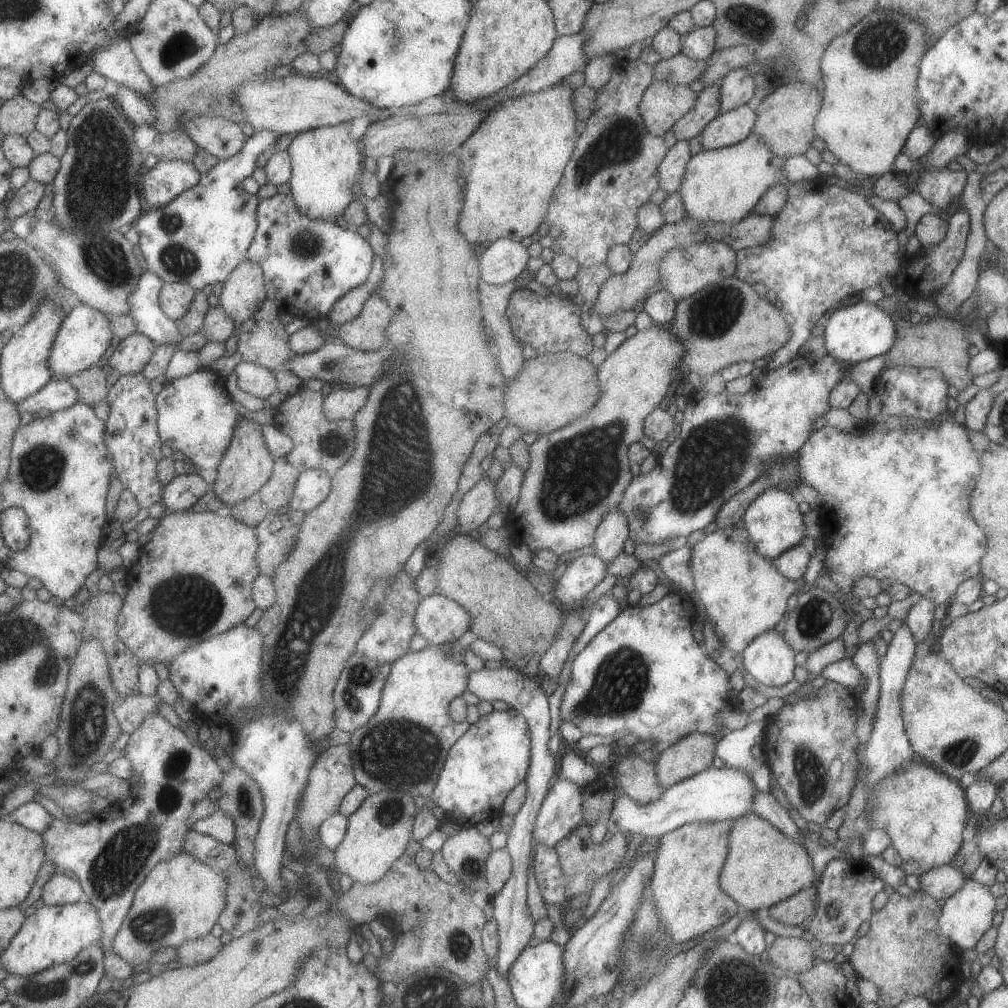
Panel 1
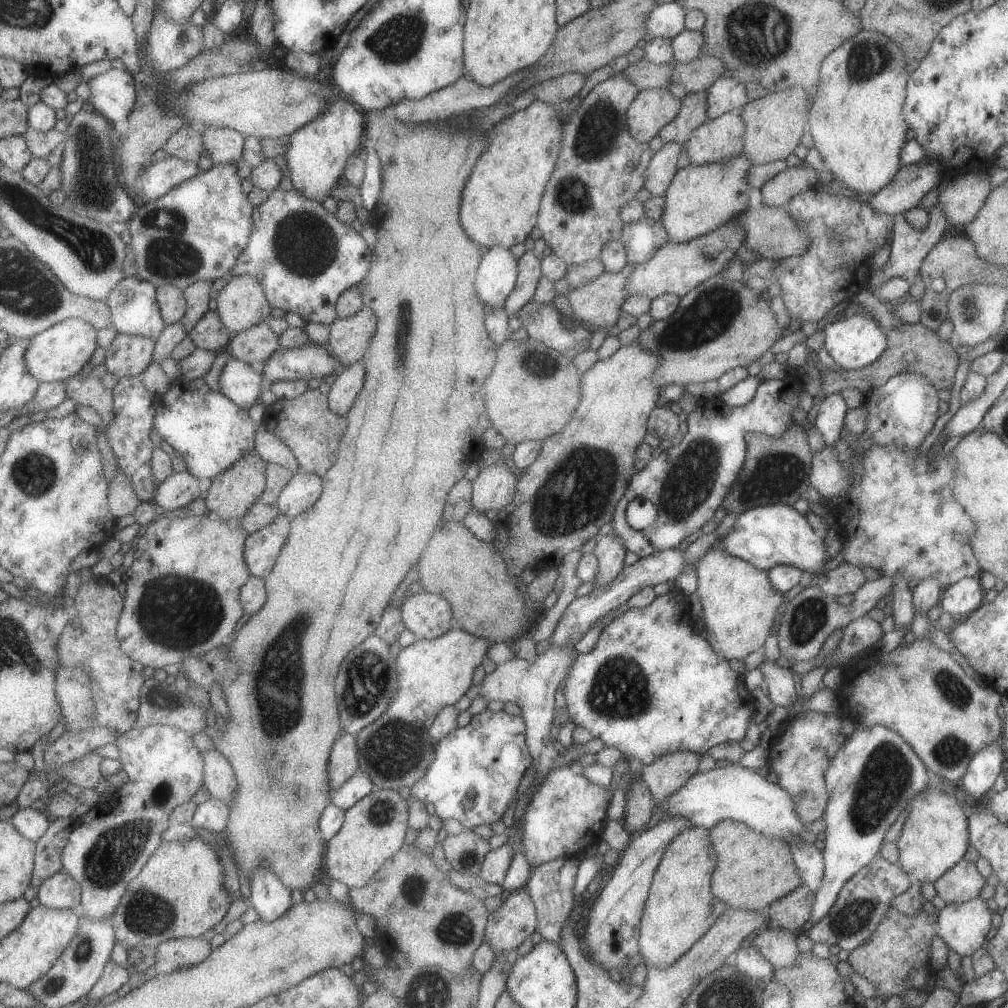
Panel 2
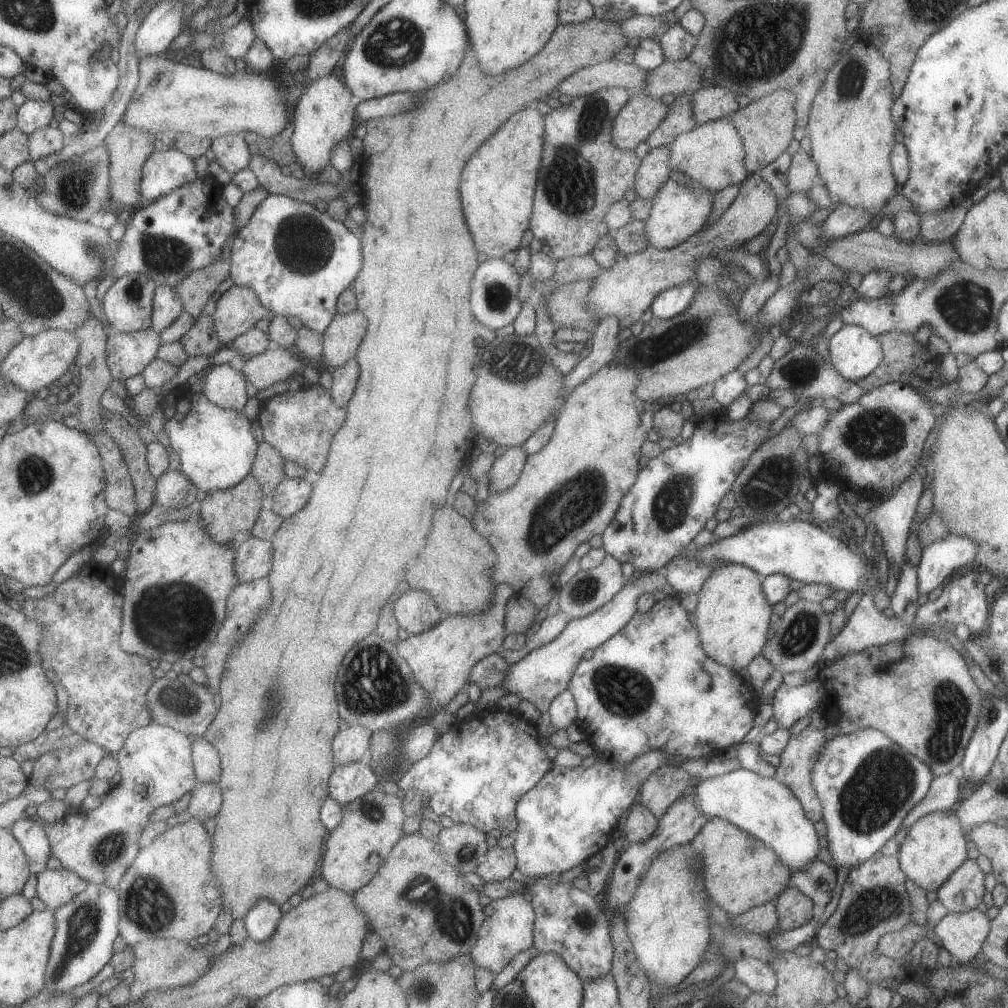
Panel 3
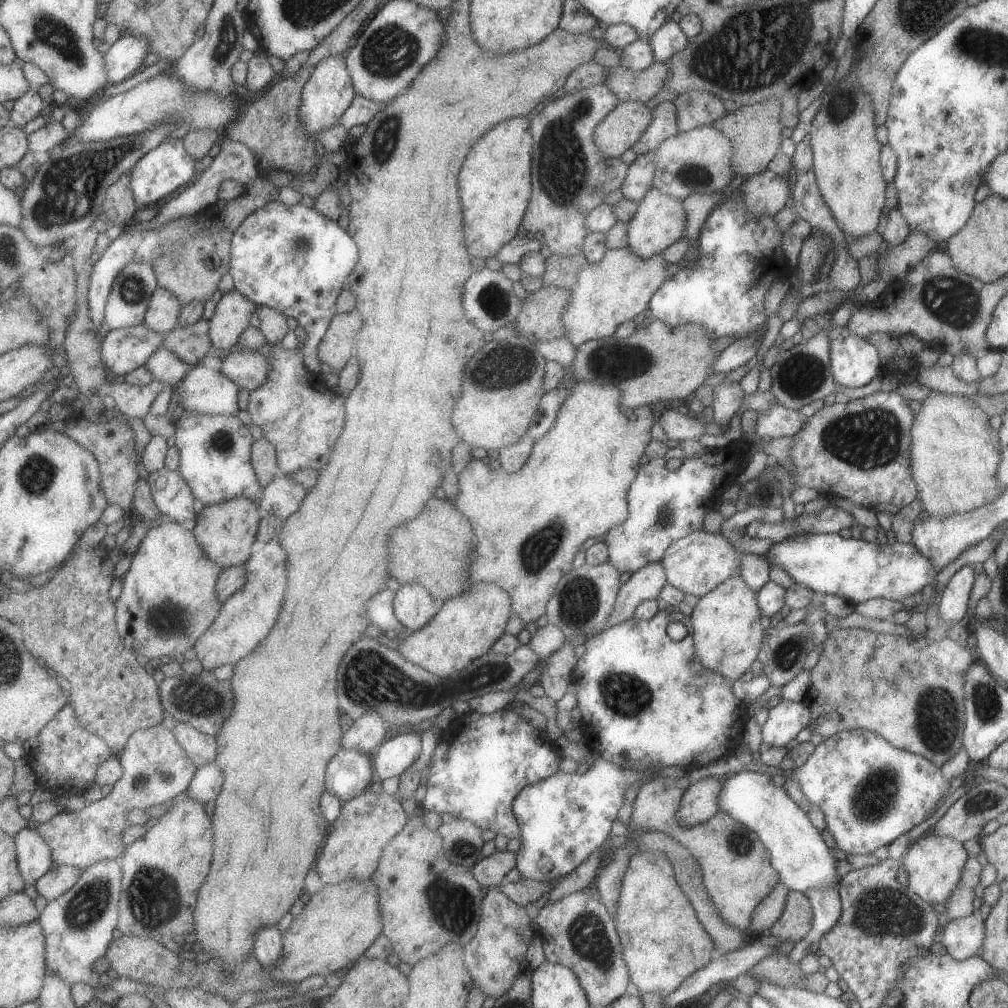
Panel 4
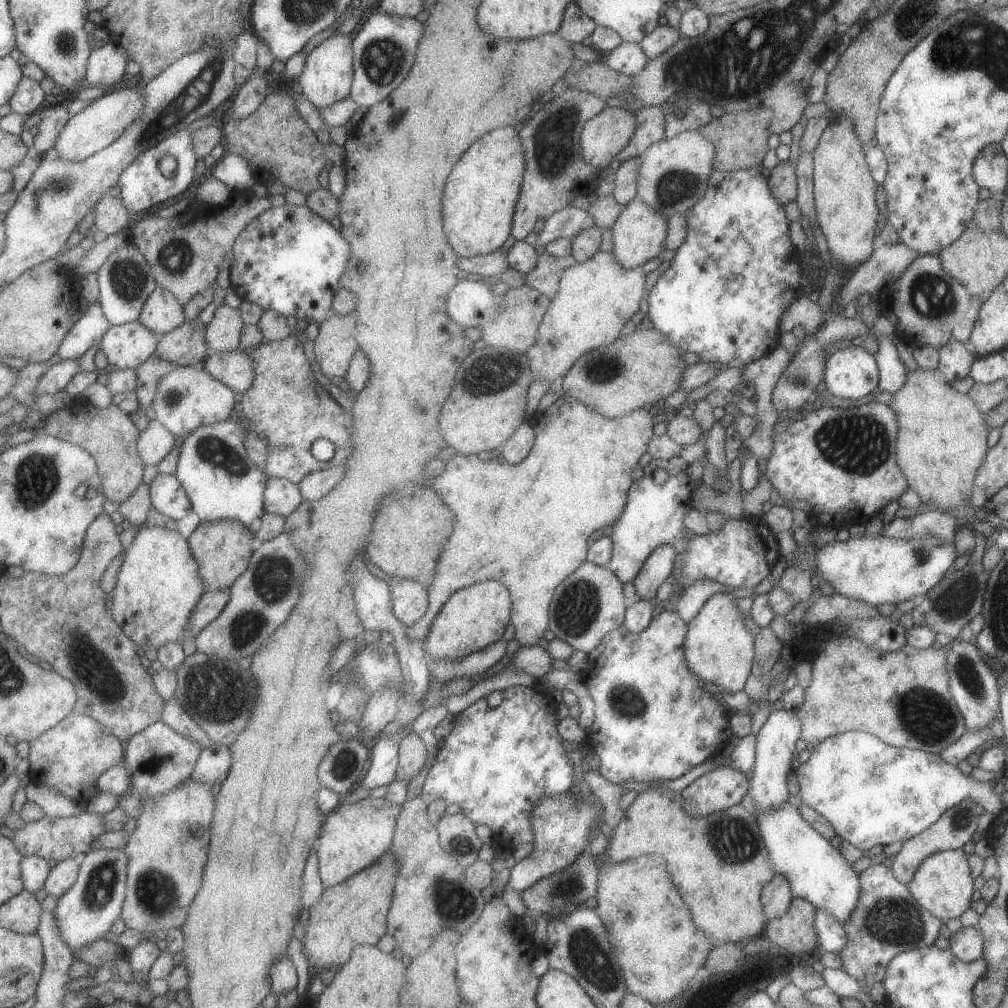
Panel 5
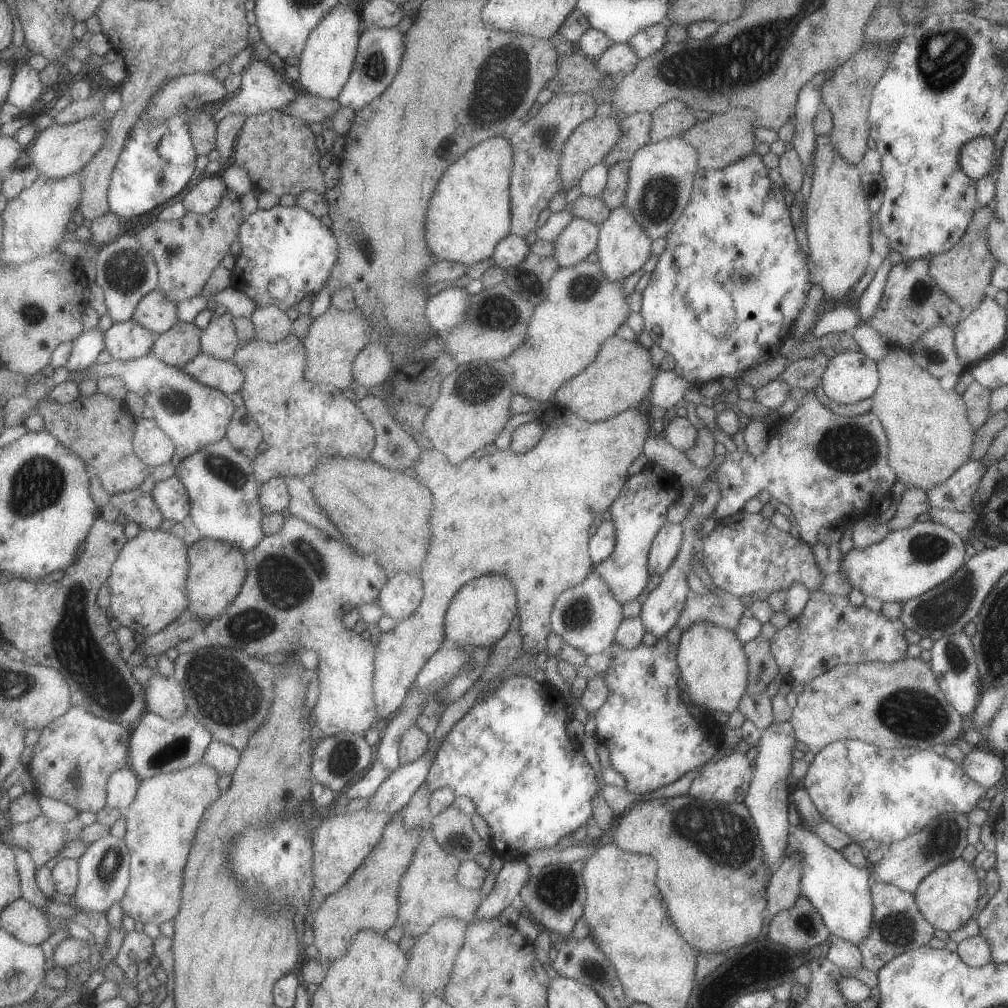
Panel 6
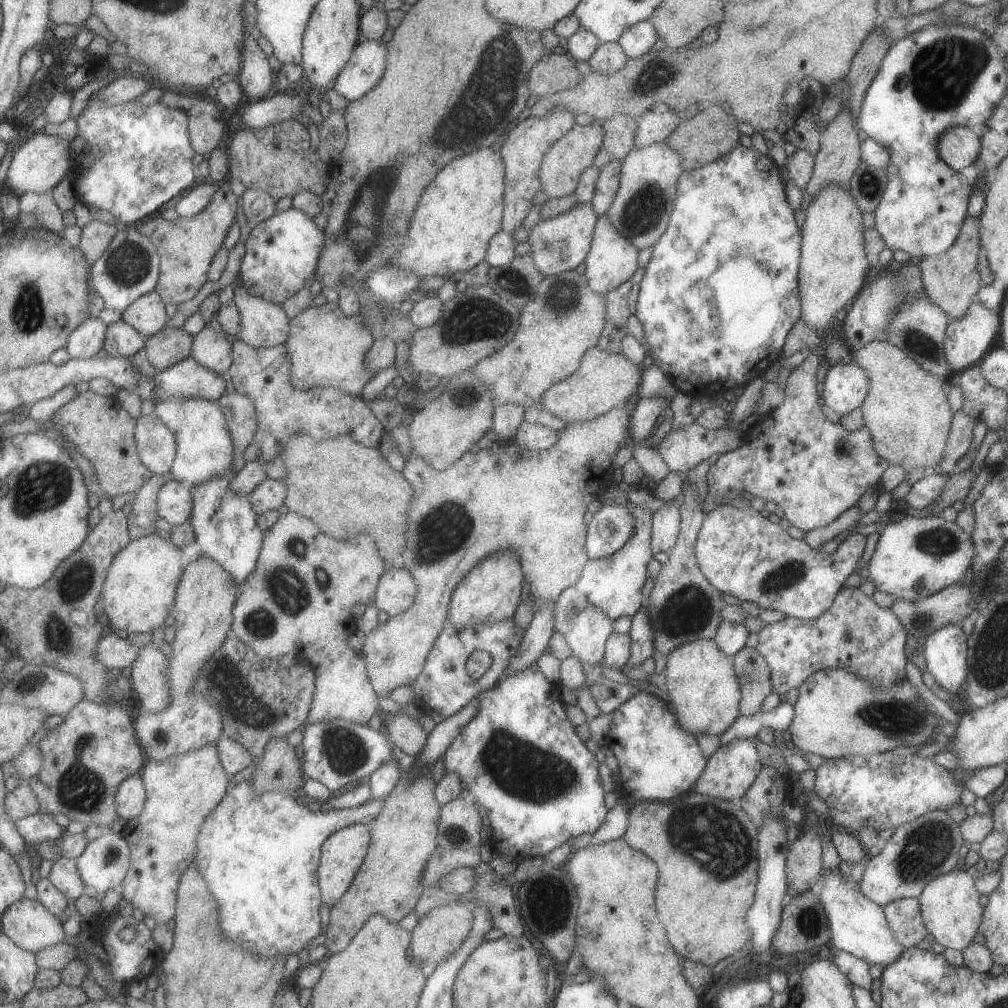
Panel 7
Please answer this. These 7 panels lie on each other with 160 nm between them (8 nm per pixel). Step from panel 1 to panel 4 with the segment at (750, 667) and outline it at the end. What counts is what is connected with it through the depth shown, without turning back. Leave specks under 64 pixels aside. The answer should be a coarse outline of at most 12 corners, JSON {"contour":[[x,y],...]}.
{"contour":[[781,699],[768,710],[762,741],[782,746],[809,724],[804,701]]}

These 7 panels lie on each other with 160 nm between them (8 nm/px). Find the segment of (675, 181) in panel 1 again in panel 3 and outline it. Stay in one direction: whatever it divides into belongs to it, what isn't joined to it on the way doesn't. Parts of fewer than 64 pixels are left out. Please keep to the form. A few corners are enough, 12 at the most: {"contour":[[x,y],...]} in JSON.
{"contour":[[669,147],[640,159],[632,189],[653,200],[671,169]]}

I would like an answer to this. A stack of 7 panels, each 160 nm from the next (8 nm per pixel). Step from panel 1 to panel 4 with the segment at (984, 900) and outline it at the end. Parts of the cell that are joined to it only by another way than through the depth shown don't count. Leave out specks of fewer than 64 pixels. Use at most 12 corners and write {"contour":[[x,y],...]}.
{"contour":[[978,912],[950,919],[939,936],[956,961],[977,955],[984,939]]}

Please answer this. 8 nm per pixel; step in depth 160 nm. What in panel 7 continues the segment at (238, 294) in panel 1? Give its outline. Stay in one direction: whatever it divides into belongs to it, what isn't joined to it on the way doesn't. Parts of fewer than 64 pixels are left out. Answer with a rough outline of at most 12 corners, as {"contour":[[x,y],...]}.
{"contour":[[207,326],[195,336],[192,356],[227,374],[233,340]]}

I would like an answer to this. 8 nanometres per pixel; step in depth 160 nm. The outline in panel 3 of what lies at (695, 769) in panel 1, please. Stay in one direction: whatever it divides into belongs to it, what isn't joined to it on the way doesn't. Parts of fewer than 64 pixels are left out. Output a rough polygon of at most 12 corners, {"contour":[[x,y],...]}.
{"contour":[[661,765],[646,776],[638,802],[658,818],[684,793],[690,774]]}

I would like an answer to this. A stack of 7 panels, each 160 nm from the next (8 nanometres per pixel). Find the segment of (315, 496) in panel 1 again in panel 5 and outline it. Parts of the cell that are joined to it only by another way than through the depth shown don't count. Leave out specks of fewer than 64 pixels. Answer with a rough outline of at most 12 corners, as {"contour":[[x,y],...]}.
{"contour":[[286,478],[266,484],[264,510],[288,517],[304,501]]}

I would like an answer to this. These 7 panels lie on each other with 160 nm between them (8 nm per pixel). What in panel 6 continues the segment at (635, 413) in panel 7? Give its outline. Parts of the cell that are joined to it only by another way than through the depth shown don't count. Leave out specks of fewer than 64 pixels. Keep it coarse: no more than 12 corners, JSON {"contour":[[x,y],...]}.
{"contour":[[673,369],[658,371],[648,398],[651,406],[677,407],[692,384]]}

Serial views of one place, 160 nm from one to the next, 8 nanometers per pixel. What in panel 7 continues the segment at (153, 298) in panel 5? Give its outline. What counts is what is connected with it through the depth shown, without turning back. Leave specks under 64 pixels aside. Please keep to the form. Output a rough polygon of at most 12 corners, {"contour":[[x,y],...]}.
{"contour":[[156,290],[141,295],[122,318],[148,338],[170,319]]}

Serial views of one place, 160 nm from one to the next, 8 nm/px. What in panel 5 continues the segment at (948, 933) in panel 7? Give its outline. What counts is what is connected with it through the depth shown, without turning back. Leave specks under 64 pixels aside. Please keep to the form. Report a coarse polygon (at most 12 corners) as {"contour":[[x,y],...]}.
{"contour":[[961,849],[926,856],[906,884],[945,923],[969,908],[973,878]]}

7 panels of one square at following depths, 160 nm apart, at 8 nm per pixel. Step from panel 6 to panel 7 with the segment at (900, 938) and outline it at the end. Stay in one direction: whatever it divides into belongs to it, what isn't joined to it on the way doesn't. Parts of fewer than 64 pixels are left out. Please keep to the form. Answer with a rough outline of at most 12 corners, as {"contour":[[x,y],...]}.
{"contour":[[916,898],[889,901],[881,910],[903,949],[928,933]]}

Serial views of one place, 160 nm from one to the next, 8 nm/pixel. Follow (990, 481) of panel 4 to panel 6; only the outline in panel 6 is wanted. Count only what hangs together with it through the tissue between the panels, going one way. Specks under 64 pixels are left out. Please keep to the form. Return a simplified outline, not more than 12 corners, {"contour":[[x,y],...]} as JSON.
{"contour":[[892,348],[870,411],[896,480],[927,492],[969,461],[960,394]]}

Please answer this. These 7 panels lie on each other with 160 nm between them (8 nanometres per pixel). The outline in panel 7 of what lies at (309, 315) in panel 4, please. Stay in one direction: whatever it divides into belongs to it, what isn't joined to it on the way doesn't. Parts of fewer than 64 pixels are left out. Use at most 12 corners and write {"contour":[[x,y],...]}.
{"contour":[[292,206],[249,234],[240,272],[283,305],[315,279],[326,241]]}

